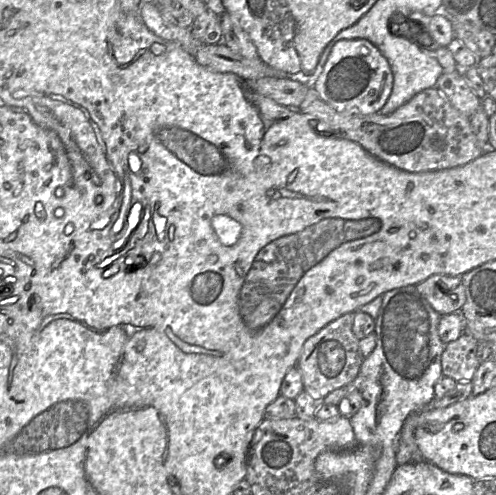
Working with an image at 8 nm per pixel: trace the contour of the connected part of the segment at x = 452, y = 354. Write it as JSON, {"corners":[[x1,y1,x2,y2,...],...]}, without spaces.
{"corners":[[465,333,446,344,441,356,442,375,456,382,472,381,473,374,480,365,477,345,477,340]]}

